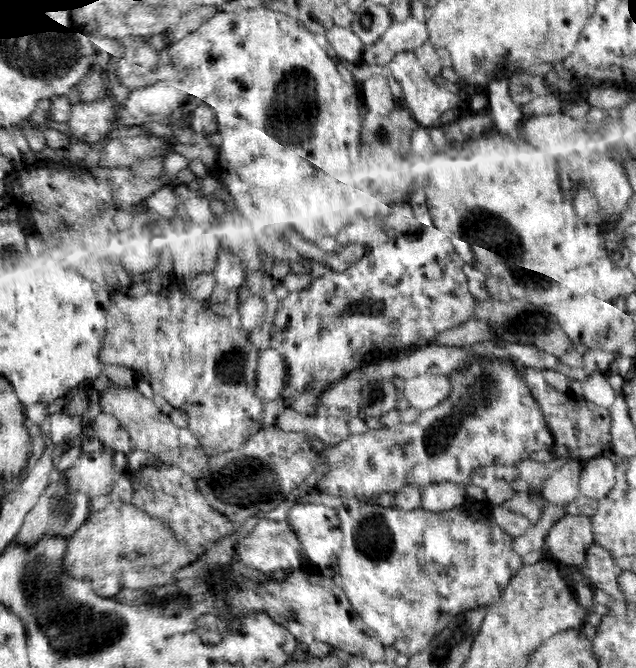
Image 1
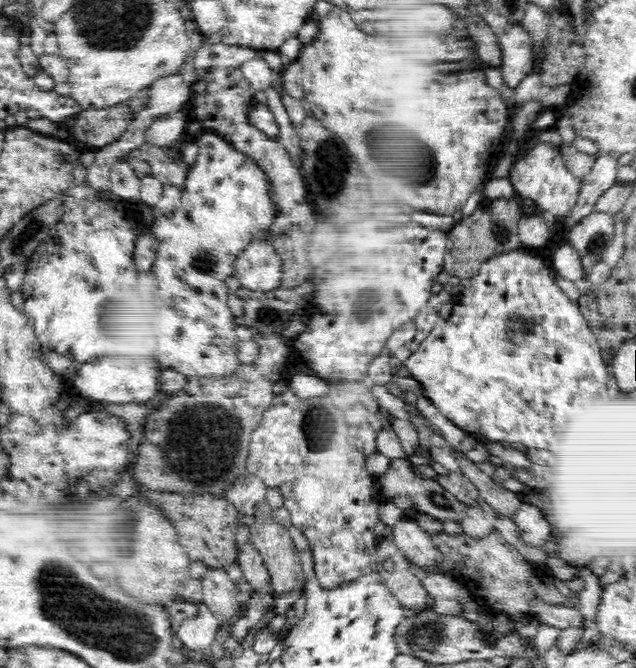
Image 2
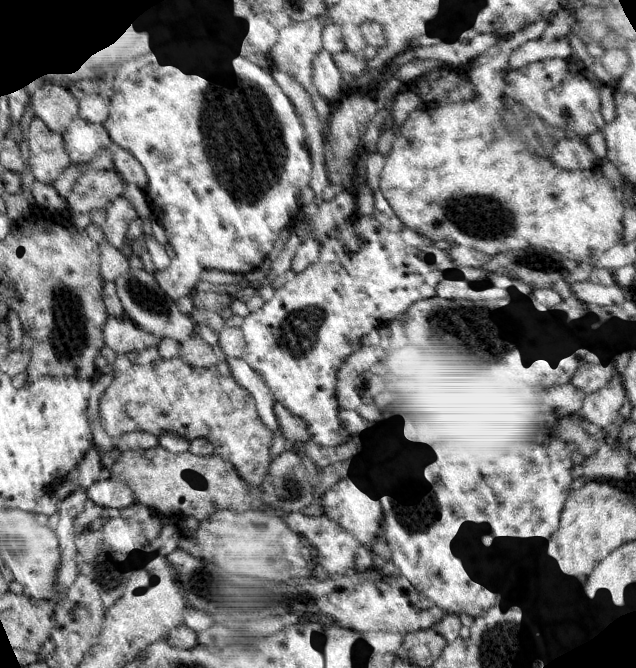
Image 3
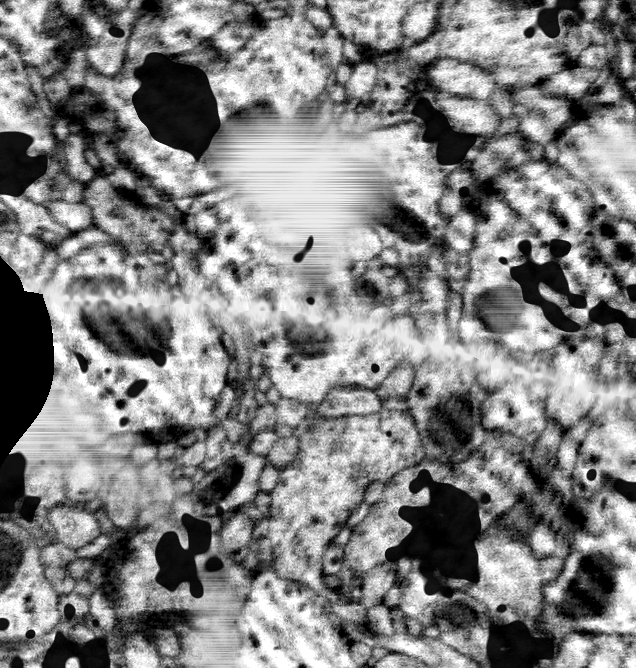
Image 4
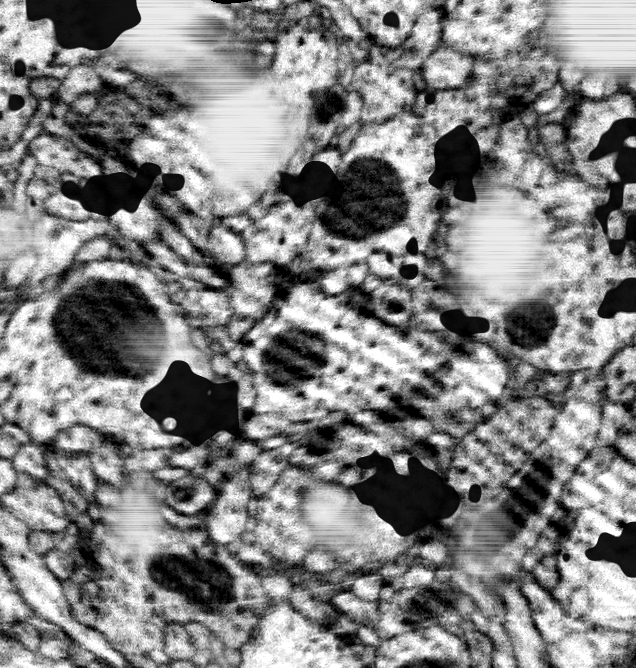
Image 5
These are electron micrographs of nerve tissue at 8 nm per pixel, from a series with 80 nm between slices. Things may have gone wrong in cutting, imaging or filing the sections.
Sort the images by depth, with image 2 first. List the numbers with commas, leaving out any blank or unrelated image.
2, 1, 4, 3, 5

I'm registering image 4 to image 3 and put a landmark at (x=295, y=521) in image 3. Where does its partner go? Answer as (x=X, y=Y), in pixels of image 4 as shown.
(x=482, y=424)

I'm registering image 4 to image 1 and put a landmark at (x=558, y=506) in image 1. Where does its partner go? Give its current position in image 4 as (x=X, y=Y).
(x=493, y=122)

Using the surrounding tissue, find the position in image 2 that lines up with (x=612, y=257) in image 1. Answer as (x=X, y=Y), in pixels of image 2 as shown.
(x=361, y=27)

